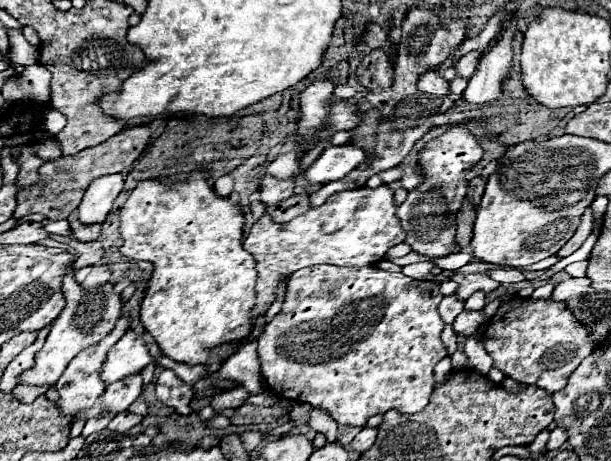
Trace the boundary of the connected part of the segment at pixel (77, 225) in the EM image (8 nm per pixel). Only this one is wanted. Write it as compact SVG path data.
M69 216L69 224L71 224L71 230L73 230L73 234L75 234L75 238L79 242L95 242L95 240L99 240L99 234L101 234L101 226L99 224L85 226L77 218L71 220L71 216Z

